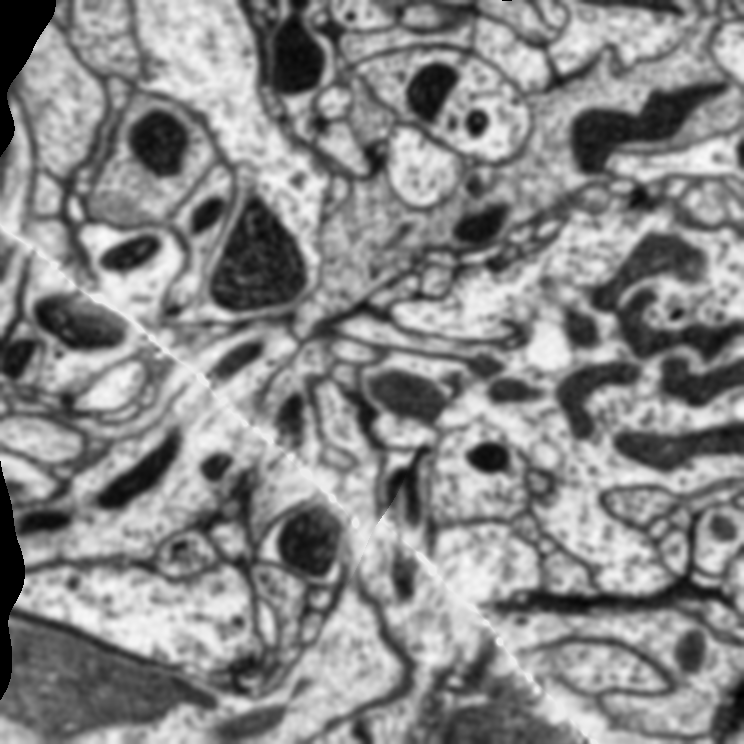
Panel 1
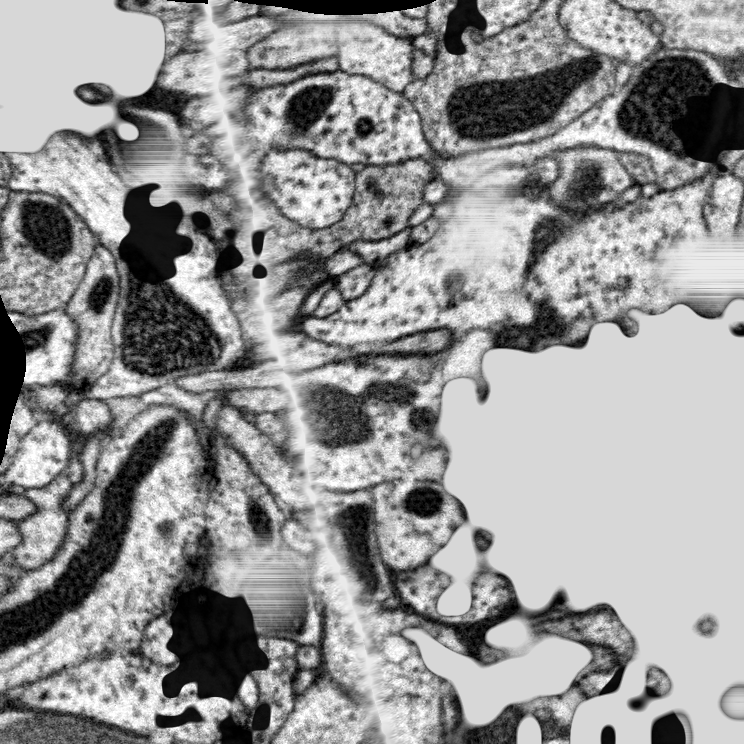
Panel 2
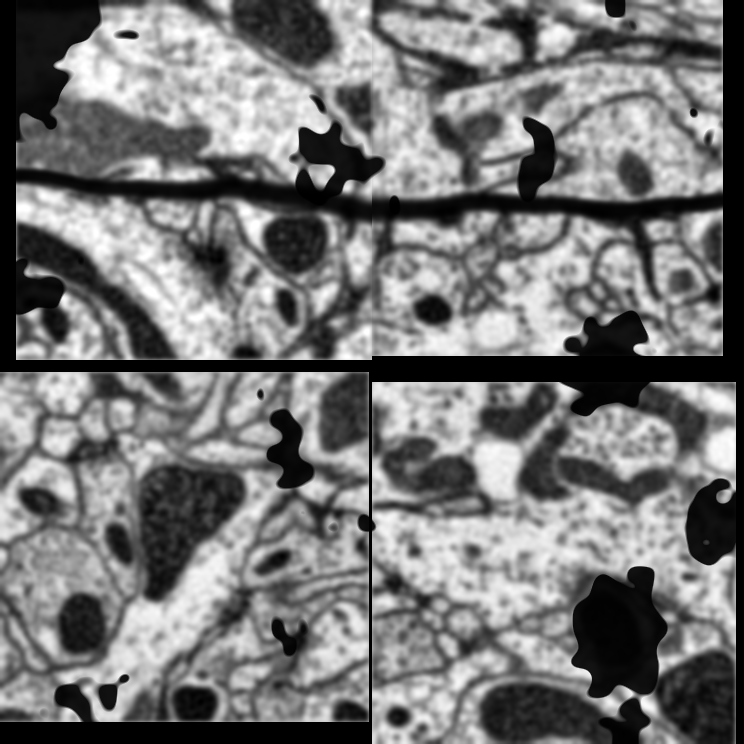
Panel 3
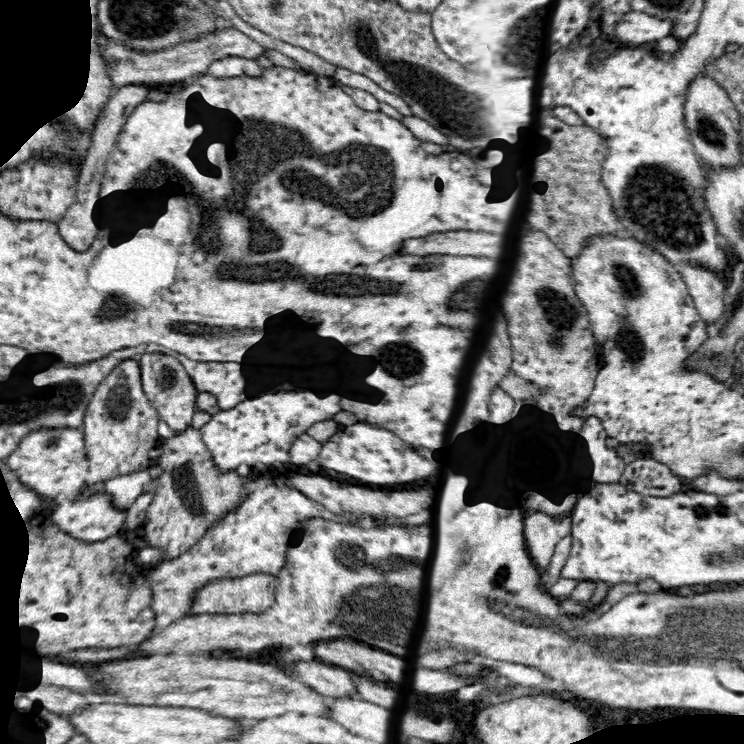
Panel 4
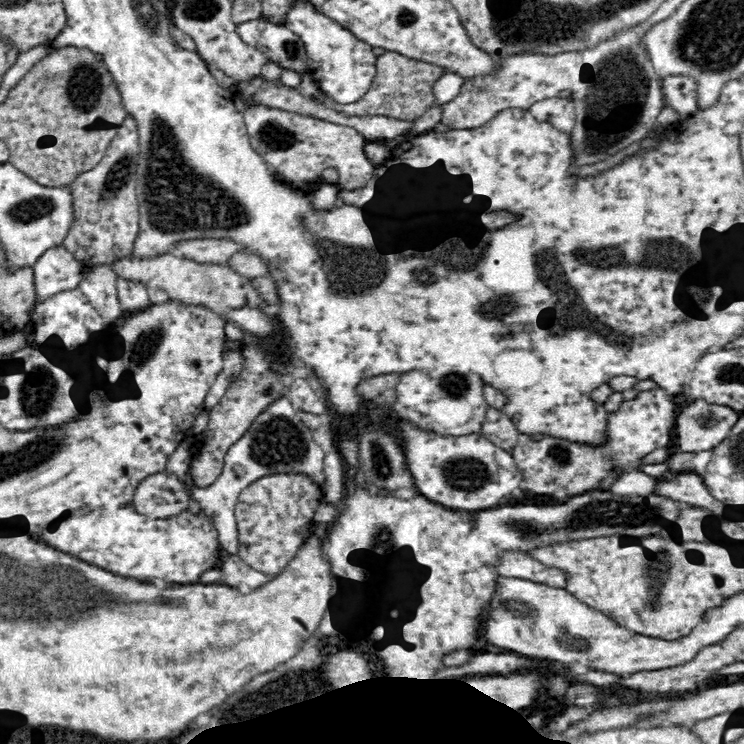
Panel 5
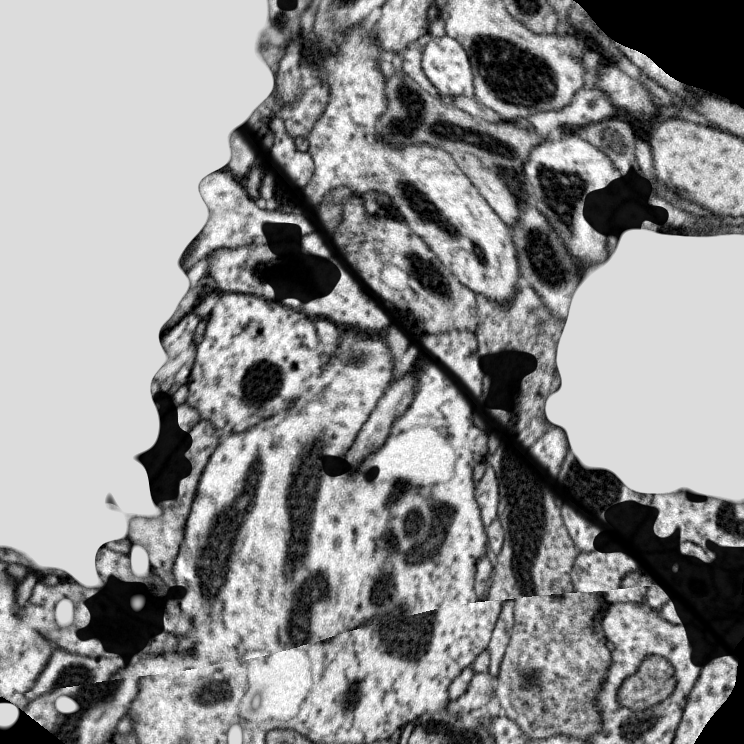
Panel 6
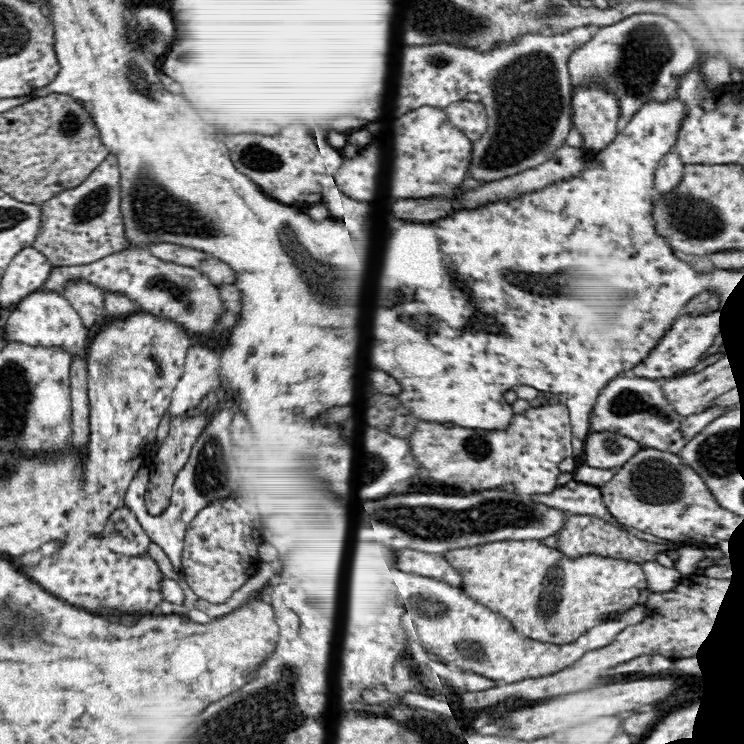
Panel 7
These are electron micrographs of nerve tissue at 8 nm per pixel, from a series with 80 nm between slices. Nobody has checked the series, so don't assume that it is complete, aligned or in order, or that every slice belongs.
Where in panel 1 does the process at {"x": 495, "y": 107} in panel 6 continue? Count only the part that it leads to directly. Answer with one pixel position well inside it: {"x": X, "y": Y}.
{"x": 83, "y": 339}

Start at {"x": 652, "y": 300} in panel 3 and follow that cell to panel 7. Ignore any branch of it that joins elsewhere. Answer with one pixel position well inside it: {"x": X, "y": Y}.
{"x": 529, "y": 455}

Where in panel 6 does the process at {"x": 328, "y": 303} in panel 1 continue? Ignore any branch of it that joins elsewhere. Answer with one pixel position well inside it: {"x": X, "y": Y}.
{"x": 553, "y": 665}

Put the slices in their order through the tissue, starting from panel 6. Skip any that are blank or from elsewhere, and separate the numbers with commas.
6, 4, 1, 2, 3, 5, 7

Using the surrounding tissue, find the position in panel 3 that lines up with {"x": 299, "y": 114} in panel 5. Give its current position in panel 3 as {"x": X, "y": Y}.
{"x": 295, "y": 589}

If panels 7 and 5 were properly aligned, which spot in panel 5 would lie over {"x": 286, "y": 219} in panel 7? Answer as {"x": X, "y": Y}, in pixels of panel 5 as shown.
{"x": 297, "y": 199}

